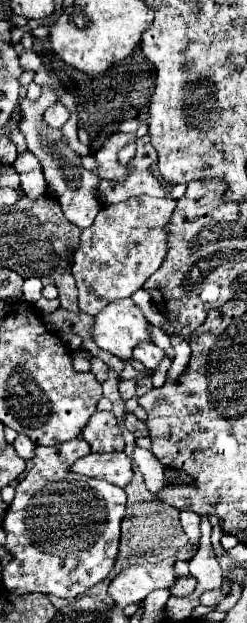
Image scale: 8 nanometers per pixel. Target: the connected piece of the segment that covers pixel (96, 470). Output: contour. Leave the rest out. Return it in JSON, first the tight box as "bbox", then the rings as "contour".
{"bbox":[72,452,134,488],"contour":[[[110,452],[110,454],[88,454],[80,458],[72,470],[76,474],[84,474],[90,478],[100,478],[120,488],[126,488],[134,476],[132,460],[124,452]]]}

